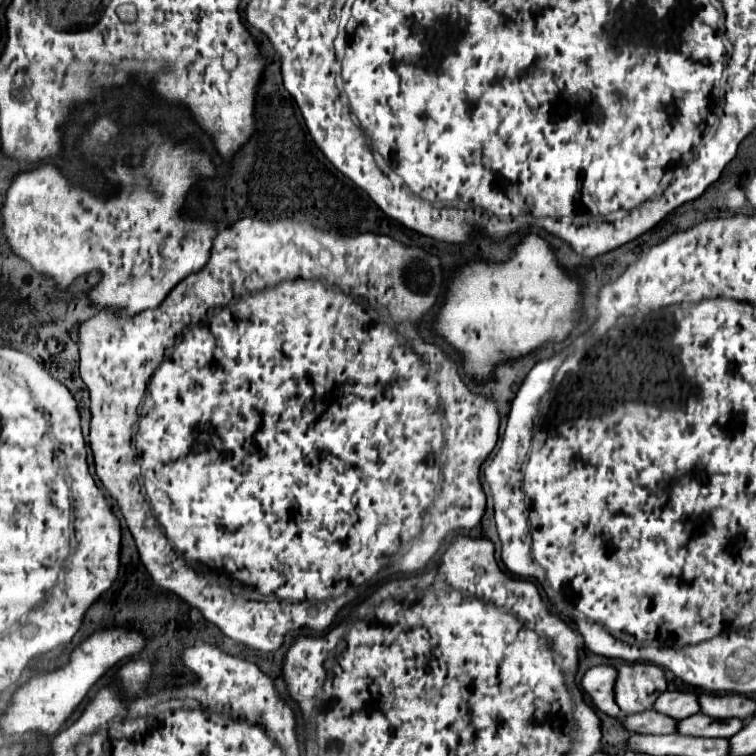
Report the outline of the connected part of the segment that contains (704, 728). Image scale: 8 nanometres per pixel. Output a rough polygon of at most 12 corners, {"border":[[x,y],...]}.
{"border":[[693,714],[677,724],[681,734],[731,738],[743,720]]}

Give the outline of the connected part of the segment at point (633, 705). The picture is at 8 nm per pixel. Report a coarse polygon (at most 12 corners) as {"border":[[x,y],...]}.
{"border":[[619,664],[615,700],[625,714],[653,708],[667,690],[655,664]]}

